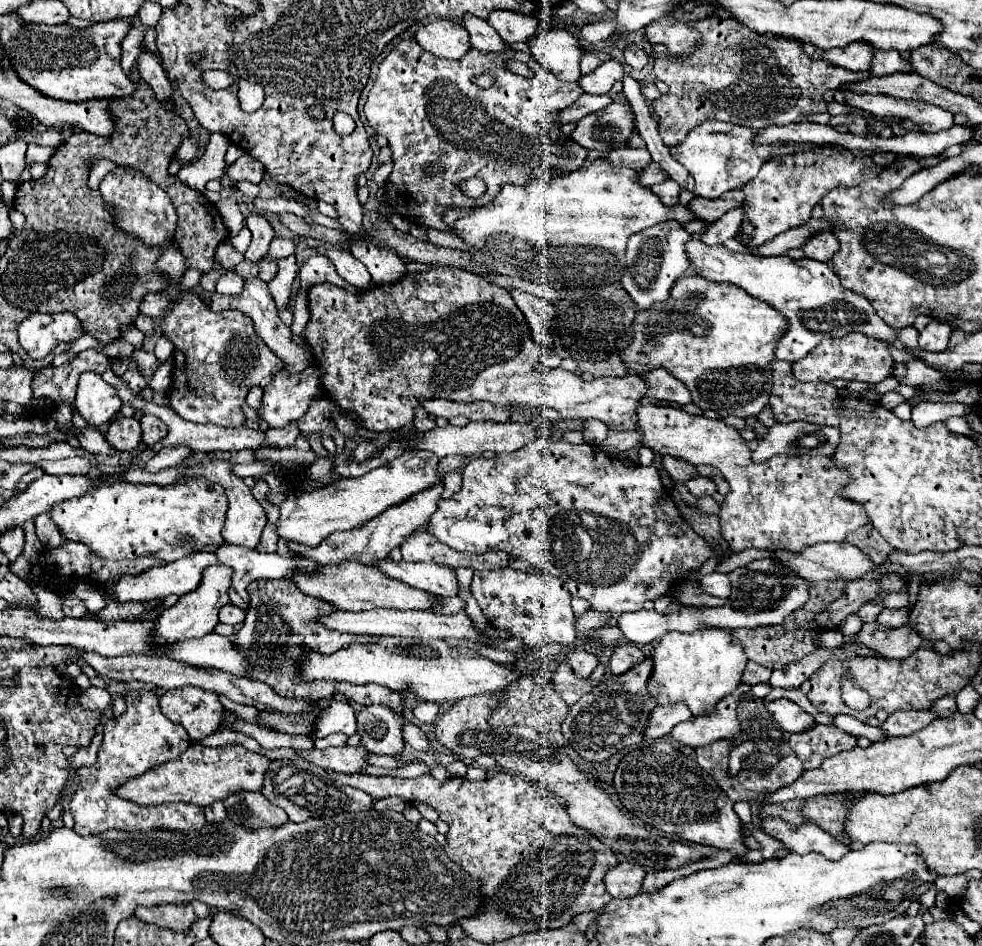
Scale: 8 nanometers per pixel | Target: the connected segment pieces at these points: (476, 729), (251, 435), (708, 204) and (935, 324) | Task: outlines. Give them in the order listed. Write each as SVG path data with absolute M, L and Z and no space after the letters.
M484 692L480 696L458 700L448 712L438 716L438 720L434 722L436 740L444 748L468 760L474 760L480 754L490 754L498 766L504 766L504 770L524 776L540 784L554 796L564 798L568 816L576 826L588 830L592 836L604 842L614 854L620 854L624 860L636 862L646 870L678 868L702 858L702 854L694 846L666 840L662 836L650 836L646 828L640 828L634 820L626 818L624 812L618 812L618 806L612 800L608 800L608 794L602 788L594 786L588 780L588 776L580 772L576 760L572 758L574 756L572 748L556 746L548 742L542 734L536 736L538 732L530 726L508 726L508 732L492 730L488 726L488 716L492 714L492 708L496 708L498 702L500 696L496 692Z
M112 370L104 372L102 378L118 390L118 394L122 396L122 402L132 402L138 412L154 414L154 416L158 416L160 420L164 420L164 424L168 426L168 436L166 436L164 440L160 440L158 444L154 444L156 452L158 452L160 448L164 448L164 444L188 444L192 450L202 450L202 452L210 452L210 450L246 450L246 448L248 448L248 450L256 450L256 448L266 448L266 446L268 446L268 444L266 444L264 430L260 430L260 428L252 430L252 428L246 428L246 426L222 428L222 426L216 426L216 424L194 424L194 422L182 420L176 412L172 412L170 406L158 406L158 404L154 404L154 402L146 402L142 396L134 396L134 394L124 386L124 382L122 382Z
M738 188L738 190L730 190L730 192L722 194L720 198L714 198L714 200L696 196L688 206L696 216L700 216L700 220L704 220L706 224L712 224L724 212L728 212L734 206L740 206L742 202L744 202L744 192L742 192L742 188Z
M932 320L922 332L920 332L920 348L926 352L944 352L950 342L952 328L946 322Z

